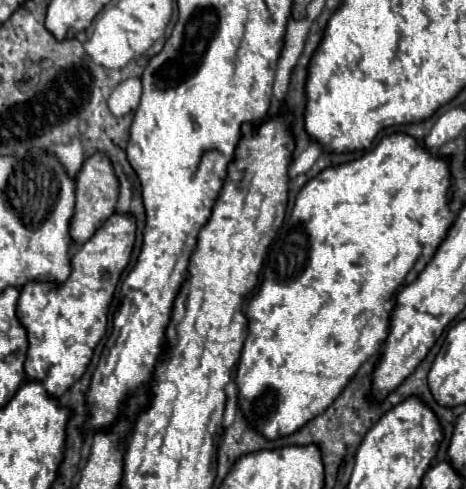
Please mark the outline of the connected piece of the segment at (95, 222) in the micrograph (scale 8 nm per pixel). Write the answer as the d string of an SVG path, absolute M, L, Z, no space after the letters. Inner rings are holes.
M94 153L92 157L88 157L76 177L76 213L70 221L70 237L76 245L82 245L84 241L88 241L96 229L100 229L100 225L104 225L104 221L114 213L116 201L118 201L118 179L114 175L112 163L104 153Z

